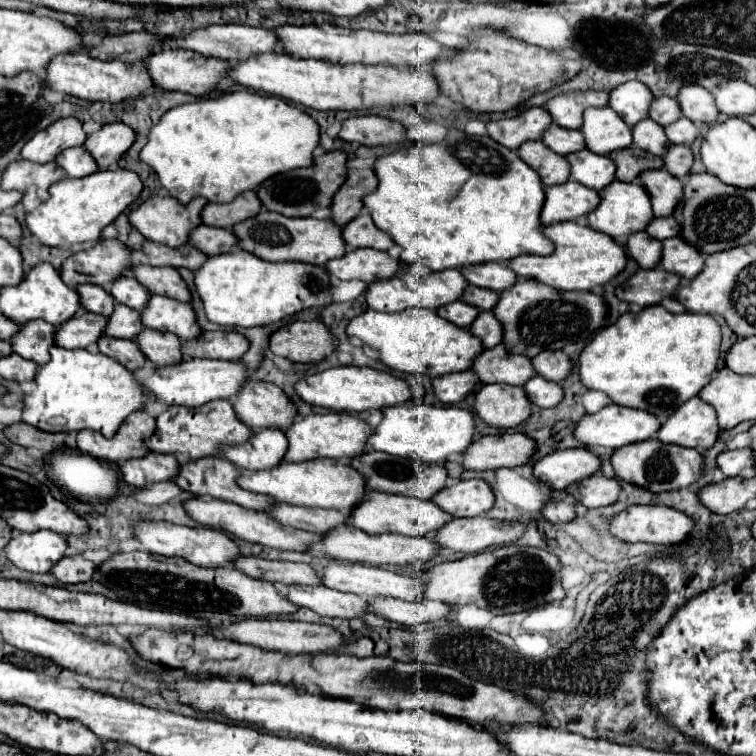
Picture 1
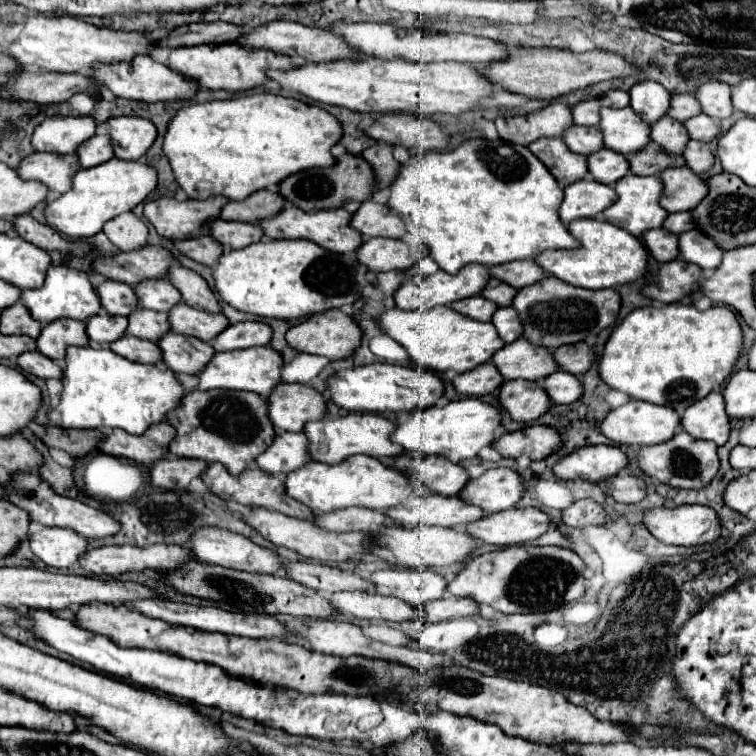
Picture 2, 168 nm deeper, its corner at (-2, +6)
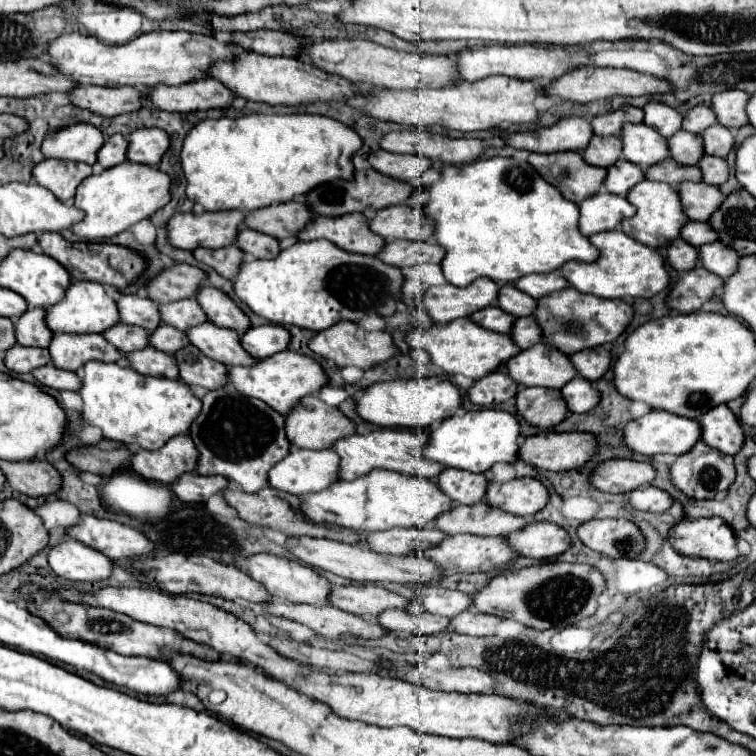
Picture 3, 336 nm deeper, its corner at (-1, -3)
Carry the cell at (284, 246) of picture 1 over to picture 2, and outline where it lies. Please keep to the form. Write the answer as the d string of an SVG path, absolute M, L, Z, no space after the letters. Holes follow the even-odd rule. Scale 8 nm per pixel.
M286 206L278 212L274 218L264 218L260 222L262 232L270 240L310 240L324 250L332 250L336 254L354 252L362 244L362 236L350 226L352 214L348 214L344 208L338 210L322 210L322 212L302 212L296 206Z

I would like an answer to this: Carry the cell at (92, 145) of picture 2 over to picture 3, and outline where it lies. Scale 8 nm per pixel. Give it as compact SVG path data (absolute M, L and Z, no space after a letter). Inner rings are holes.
M113 135L97 153L97 163L103 169L109 169L113 165L119 165L127 161L127 139L123 135Z

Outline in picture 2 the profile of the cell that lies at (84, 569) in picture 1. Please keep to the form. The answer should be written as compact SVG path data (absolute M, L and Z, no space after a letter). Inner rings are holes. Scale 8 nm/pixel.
M150 544L144 548L138 546L100 546L100 548L90 548L82 554L78 560L78 566L84 568L86 572L94 576L118 576L122 572L132 572L132 570L172 570L174 566L180 566L182 562L188 562L188 548L182 546L166 546L166 544Z

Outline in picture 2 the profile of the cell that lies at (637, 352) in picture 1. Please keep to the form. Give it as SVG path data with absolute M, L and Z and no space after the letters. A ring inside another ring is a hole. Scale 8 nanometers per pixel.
M666 304L662 308L644 306L632 310L610 334L604 344L602 356L598 360L598 374L602 382L610 388L628 394L634 400L652 402L658 406L668 406L682 414L686 406L704 398L714 384L722 384L732 368L742 348L742 330L734 312L726 306L710 306L708 310L696 310L692 304Z

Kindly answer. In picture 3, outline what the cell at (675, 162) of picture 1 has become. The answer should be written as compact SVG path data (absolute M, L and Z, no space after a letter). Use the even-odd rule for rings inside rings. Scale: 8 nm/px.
M705 155L701 159L699 167L703 171L703 181L709 183L709 185L723 185L729 179L729 165L721 157Z

